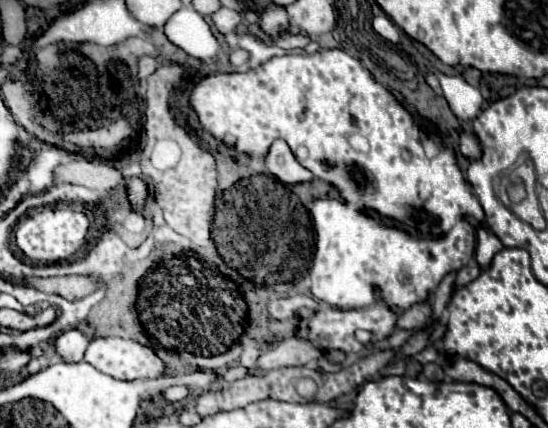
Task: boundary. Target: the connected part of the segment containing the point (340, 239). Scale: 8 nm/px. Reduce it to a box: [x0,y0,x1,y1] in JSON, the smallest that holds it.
[308,198,476,308]

